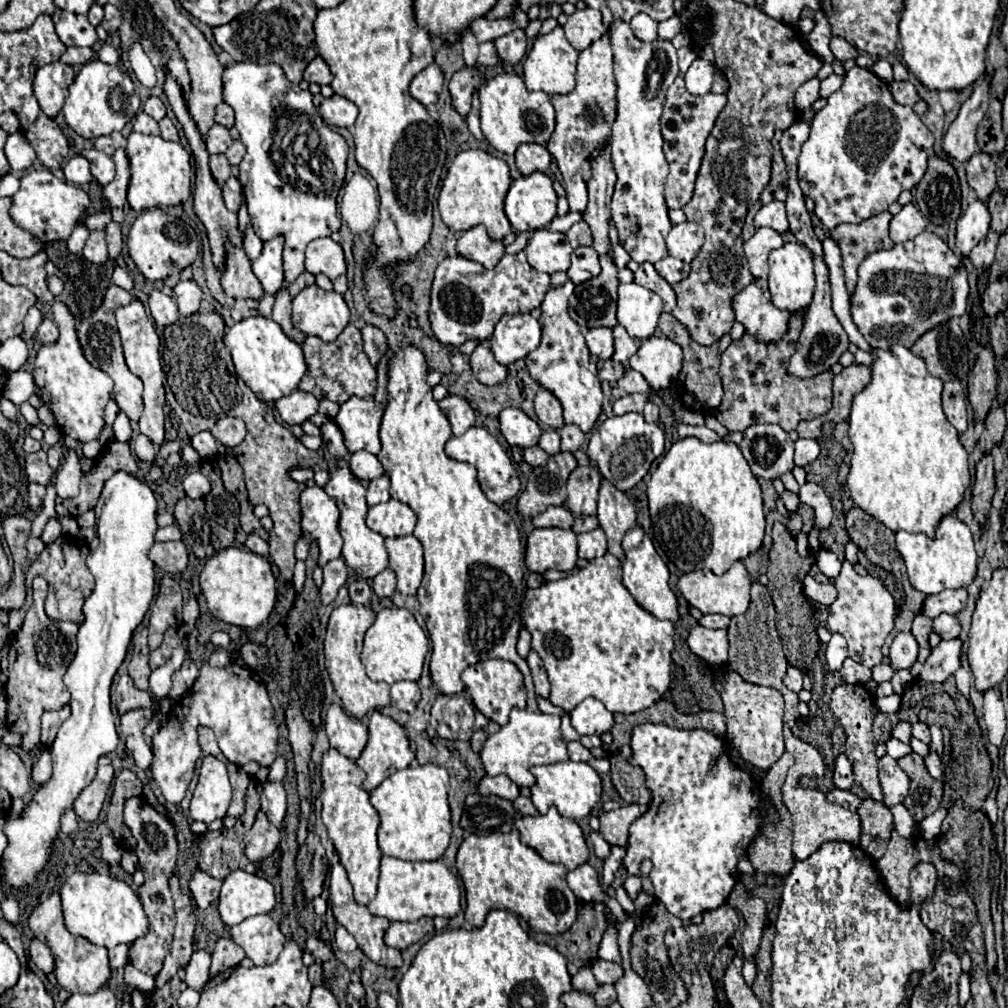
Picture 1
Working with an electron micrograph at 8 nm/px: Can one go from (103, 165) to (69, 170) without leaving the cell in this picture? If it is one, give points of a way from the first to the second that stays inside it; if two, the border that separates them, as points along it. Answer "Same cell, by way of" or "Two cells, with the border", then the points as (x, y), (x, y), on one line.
Two cells, with the border (81, 153), (83, 157), (85, 157), (85, 159), (89, 161), (89, 168), (91, 171), (91, 175), (93, 176), (93, 180)

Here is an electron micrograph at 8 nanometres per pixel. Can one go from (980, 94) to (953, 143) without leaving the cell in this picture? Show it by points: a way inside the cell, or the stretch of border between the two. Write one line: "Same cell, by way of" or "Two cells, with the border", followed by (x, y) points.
Same cell, by way of (962, 117)

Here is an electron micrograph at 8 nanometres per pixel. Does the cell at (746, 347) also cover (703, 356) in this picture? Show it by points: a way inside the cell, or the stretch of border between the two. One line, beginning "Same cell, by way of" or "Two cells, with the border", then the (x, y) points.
Two cells, with the border (713, 413), (714, 409), (720, 406), (724, 394), (719, 374), (722, 353), (724, 353), (724, 351), (730, 346), (730, 343), (733, 341)

